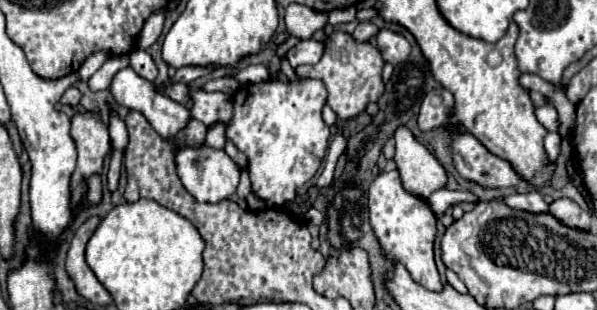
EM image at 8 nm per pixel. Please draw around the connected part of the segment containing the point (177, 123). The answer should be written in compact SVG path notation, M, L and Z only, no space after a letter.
M124 67L116 73L116 77L112 77L112 85L110 85L110 91L116 99L118 105L124 105L132 111L140 111L148 121L150 125L158 131L158 135L166 141L174 141L176 135L188 127L192 115L186 107L180 107L180 103L172 103L172 99L168 99L166 95L162 93L156 93L154 91L154 83L142 79L140 75L136 75L136 71L132 67Z

